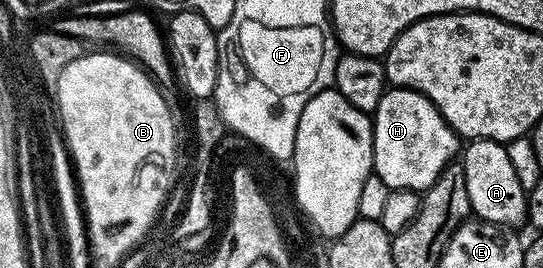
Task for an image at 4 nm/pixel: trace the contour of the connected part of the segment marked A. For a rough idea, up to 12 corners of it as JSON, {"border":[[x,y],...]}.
{"border":[[469,140],[472,215],[525,224],[527,190],[498,140]]}

